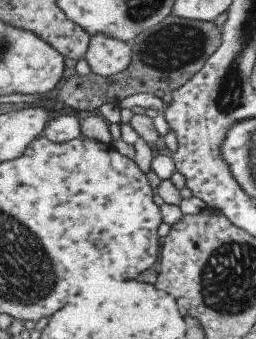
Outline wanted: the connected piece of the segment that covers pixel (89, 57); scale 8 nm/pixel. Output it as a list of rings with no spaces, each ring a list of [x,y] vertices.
[[[98,34],[91,35],[90,44],[82,58],[93,74],[108,77],[124,71],[130,63],[131,55],[132,48],[129,43]]]

